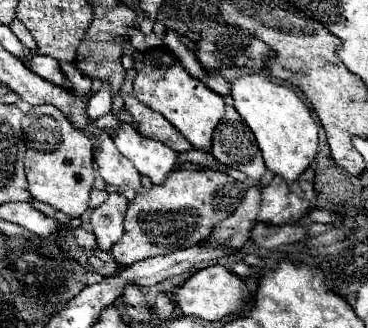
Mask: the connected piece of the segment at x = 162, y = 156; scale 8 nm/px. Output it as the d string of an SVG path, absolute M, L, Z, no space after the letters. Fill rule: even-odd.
M120 124L116 132L112 132L112 140L122 156L126 156L140 174L146 174L154 184L162 182L170 168L176 166L178 152L168 148L162 142L142 138L130 124Z

